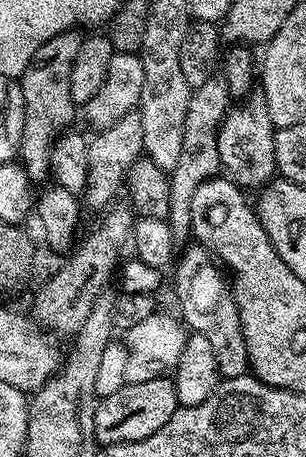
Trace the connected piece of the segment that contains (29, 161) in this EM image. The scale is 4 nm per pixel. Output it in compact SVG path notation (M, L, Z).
M73 29L58 33L58 37L50 37L38 53L26 65L26 69L18 76L18 82L22 89L22 105L24 106L24 124L22 125L22 145L20 146L19 162L24 171L28 174L29 180L33 184L39 185L44 178L51 176L52 172L52 147L56 140L69 130L68 127L78 119L78 105L74 97L70 97L70 69L74 69L74 57L78 57L78 49L82 45L85 36L79 30Z

